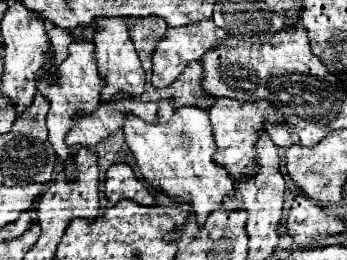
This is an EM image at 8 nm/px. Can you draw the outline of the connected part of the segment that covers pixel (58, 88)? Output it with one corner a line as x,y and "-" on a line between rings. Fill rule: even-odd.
87,39
85,41
73,41
69,45
67,59
61,65
57,65
57,67
55,67
53,47
49,47
49,55
47,55
45,67
41,69
41,73
37,77
37,89
51,103
51,109
47,113
49,141
53,143
57,157
63,159
65,169
69,169
73,165
69,165
71,151
65,145
65,135
67,135
67,131
71,127
71,117
77,111
91,113
97,107
99,95
101,95
101,89
103,89
103,81
101,81
101,75
97,73
97,65
95,65
95,45
93,45
93,41
87,41

